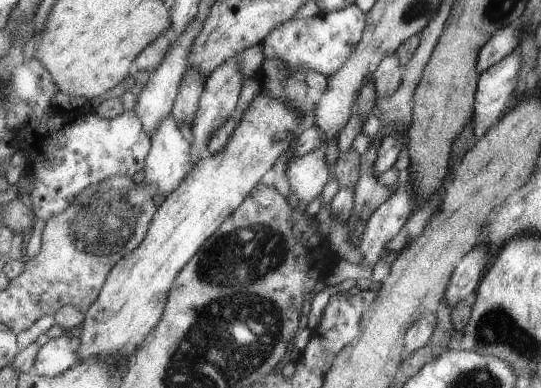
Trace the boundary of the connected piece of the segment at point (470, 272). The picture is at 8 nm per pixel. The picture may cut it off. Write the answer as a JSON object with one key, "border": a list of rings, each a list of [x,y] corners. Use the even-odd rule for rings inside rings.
{"border":[[[477,243],[460,259],[456,266],[443,298],[448,307],[456,307],[461,299],[476,292],[480,277],[484,273],[485,262],[489,257],[490,246]]]}

